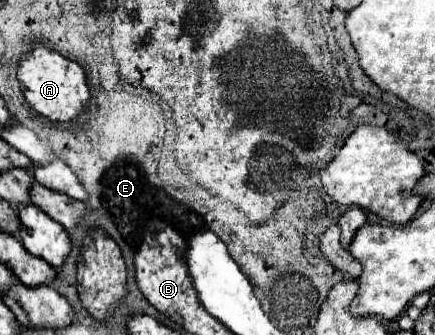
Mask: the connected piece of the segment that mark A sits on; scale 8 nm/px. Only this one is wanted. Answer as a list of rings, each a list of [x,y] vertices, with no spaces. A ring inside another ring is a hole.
[[[41,46],[35,48],[19,66],[17,78],[21,82],[21,90],[25,100],[33,110],[37,110],[41,116],[49,118],[51,122],[71,122],[77,120],[81,114],[87,112],[89,108],[89,88],[85,82],[85,72],[83,68],[73,62],[63,58],[57,52],[43,50]]]

